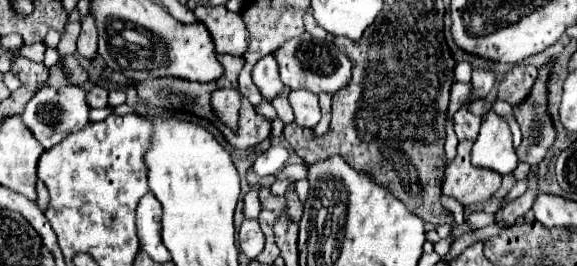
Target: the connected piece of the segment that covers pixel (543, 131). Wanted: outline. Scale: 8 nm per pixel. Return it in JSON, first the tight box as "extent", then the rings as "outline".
{"extent":[513,62,557,168],"outline":[[[545,62],[541,68],[539,68],[539,74],[537,74],[537,80],[529,92],[529,98],[525,98],[525,102],[517,104],[513,108],[513,114],[515,114],[515,120],[523,132],[523,142],[521,146],[515,148],[517,152],[517,158],[519,162],[525,162],[529,164],[531,168],[533,166],[539,166],[543,162],[543,158],[547,156],[549,148],[555,144],[557,140],[557,130],[555,130],[555,124],[553,124],[553,118],[549,114],[549,106],[547,106],[547,98],[549,98],[549,92],[547,92],[547,82],[549,82],[549,76],[551,76],[551,70],[553,70],[553,62]]]}

